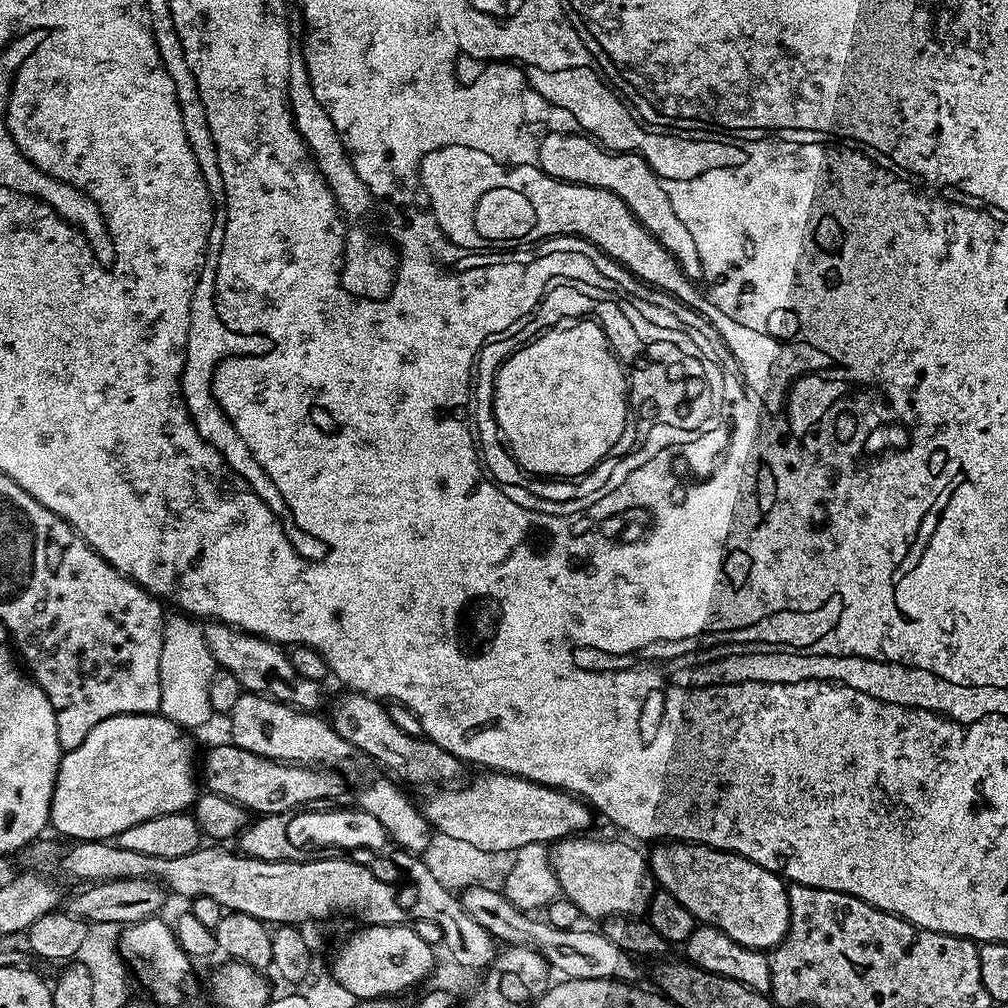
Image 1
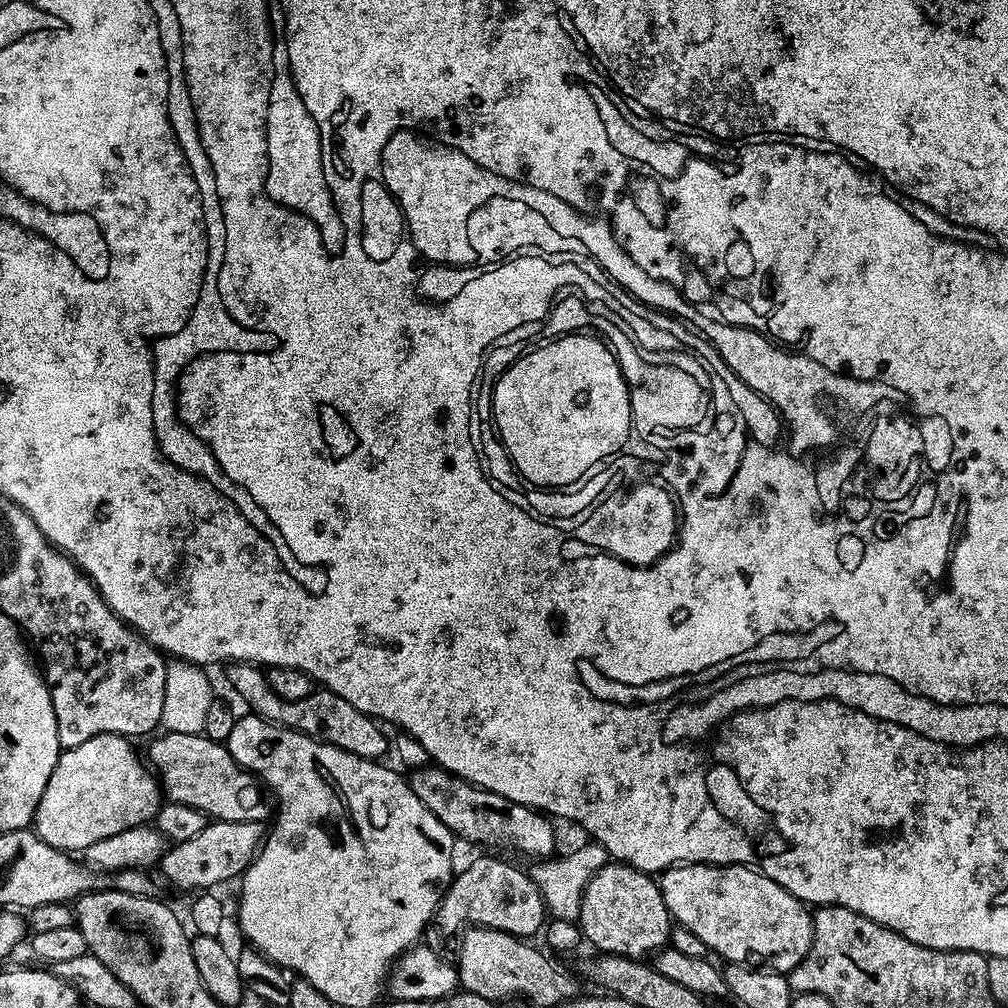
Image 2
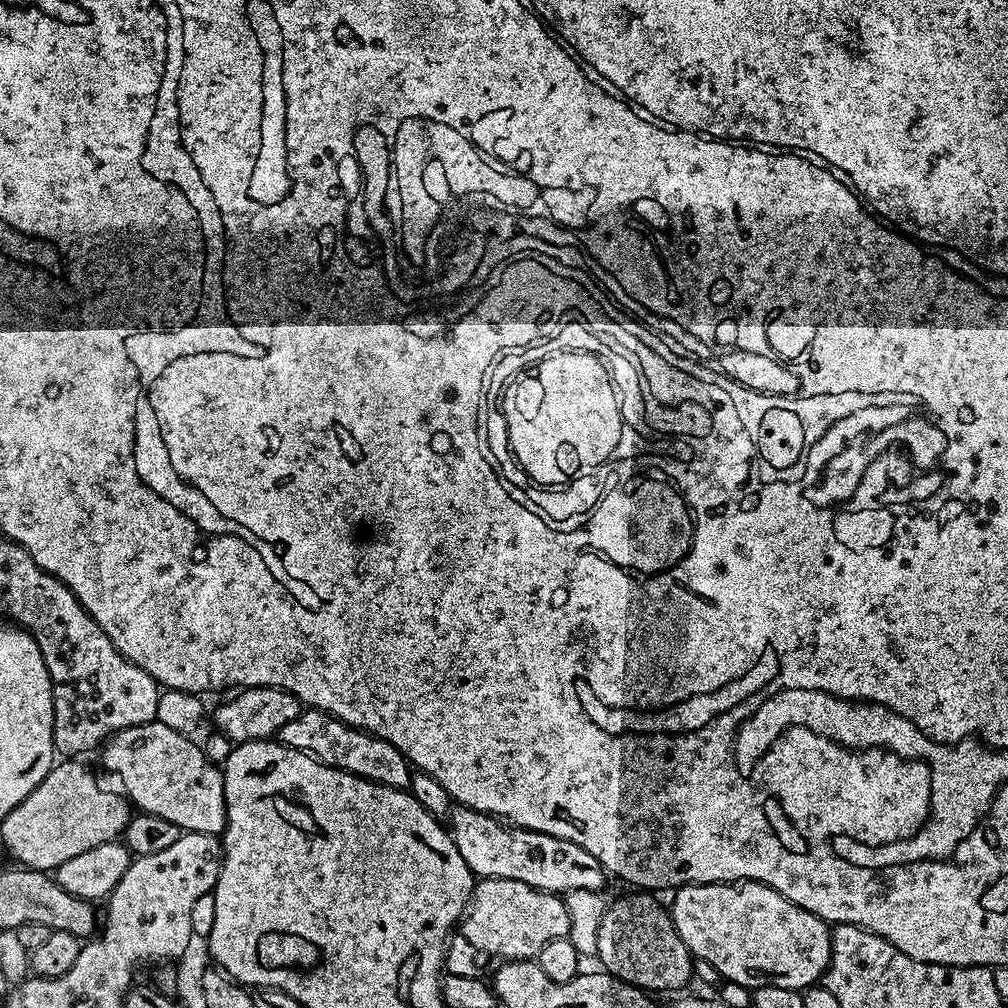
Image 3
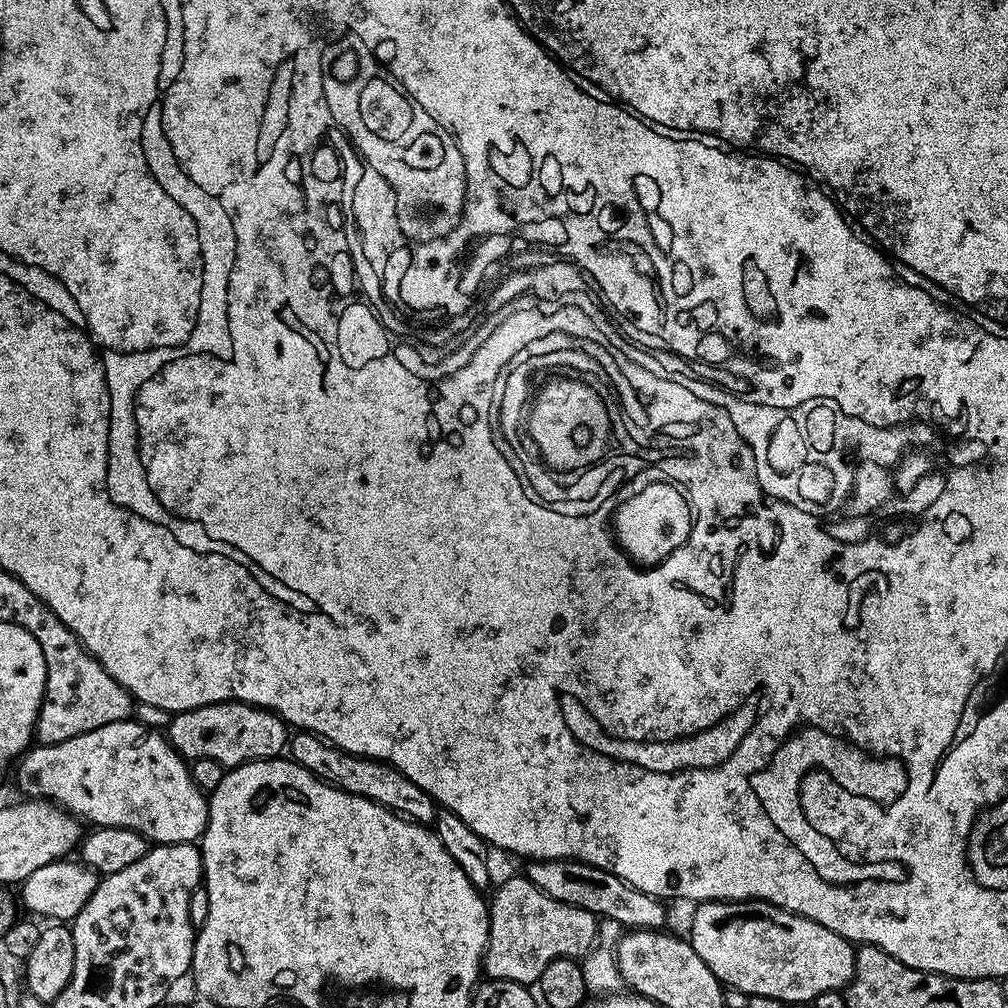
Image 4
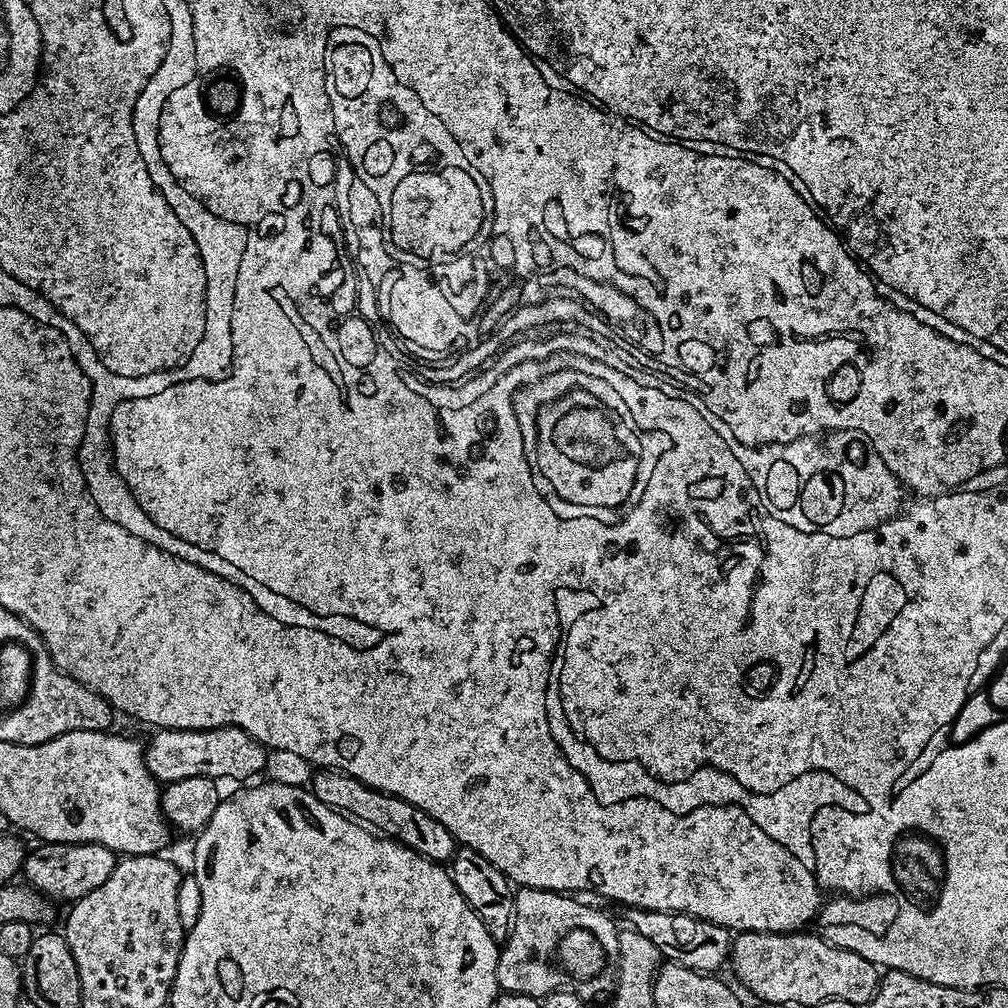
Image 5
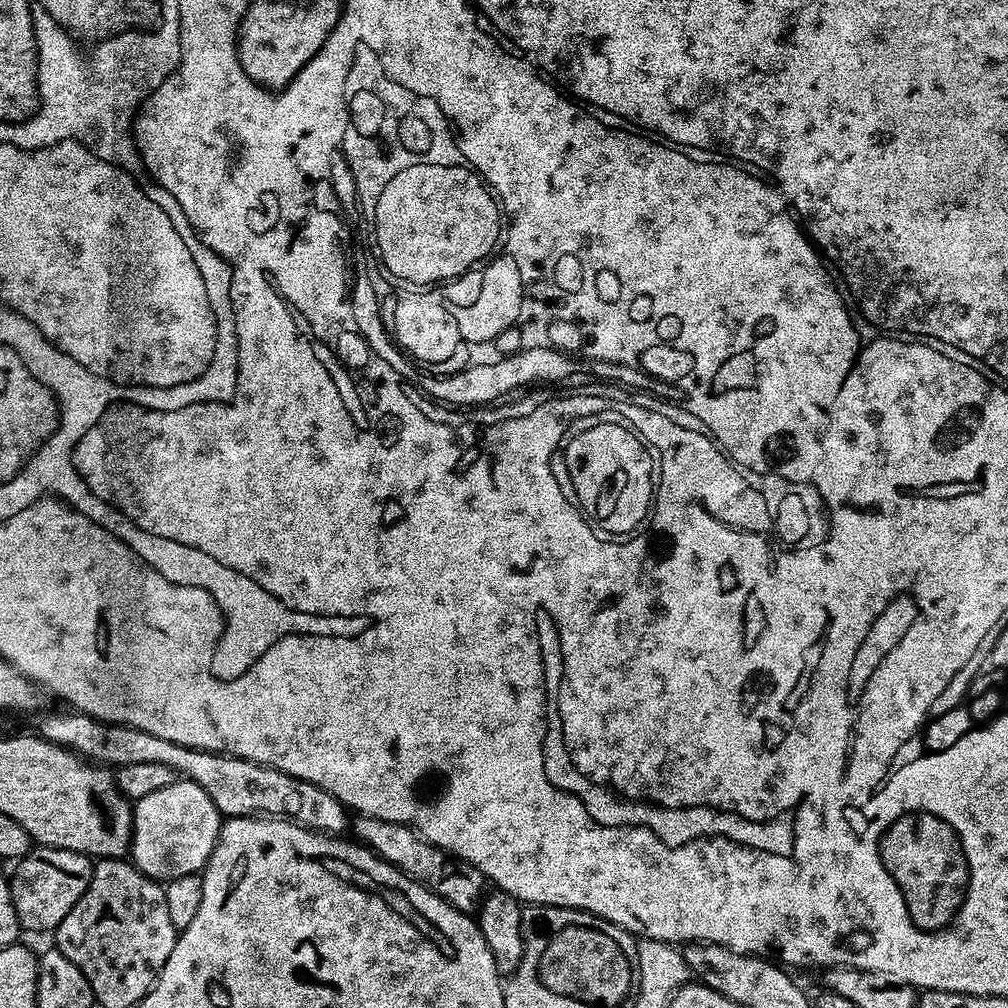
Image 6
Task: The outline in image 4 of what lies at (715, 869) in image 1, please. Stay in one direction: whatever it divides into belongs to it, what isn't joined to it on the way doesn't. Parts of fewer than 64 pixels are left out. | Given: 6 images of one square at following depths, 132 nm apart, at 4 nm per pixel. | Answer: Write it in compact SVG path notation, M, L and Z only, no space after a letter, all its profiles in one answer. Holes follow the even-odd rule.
M713 900L711 902L697 903L695 908L696 913L692 916L692 936L690 935L691 946L698 954L698 958L702 958L702 962L706 962L706 966L710 966L712 973L720 979L721 985L742 990L748 996L765 996L766 998L782 1000L785 1005L792 1006L792 1004L804 1004L807 1000L808 1003L815 1002L818 998L818 994L838 992L847 989L848 985L852 982L852 975L856 969L856 948L852 941L842 938L838 934L834 934L834 930L826 930L826 926L822 926L810 918L799 916L793 912L787 912L785 908L779 908L773 904L768 904L764 900L745 900L743 902Z

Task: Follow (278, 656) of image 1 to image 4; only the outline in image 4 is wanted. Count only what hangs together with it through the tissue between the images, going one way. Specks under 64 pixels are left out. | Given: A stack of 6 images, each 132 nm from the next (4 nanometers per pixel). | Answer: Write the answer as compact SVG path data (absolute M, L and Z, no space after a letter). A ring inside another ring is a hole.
M297 731L290 740L290 756L297 764L301 764L308 772L313 772L319 780L323 780L346 792L356 796L365 796L366 799L389 808L392 812L418 824L431 825L436 819L438 805L426 790L414 786L410 778L406 778L398 769L387 762L370 760L367 756L356 756L352 752L343 752L335 744L315 736L313 732Z

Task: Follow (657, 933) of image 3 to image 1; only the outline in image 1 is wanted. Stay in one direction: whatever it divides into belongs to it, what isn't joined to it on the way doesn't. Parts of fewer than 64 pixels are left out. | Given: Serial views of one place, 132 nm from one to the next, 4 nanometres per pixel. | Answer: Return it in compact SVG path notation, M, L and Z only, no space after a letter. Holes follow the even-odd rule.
M577 834L563 840L557 840L550 848L550 863L558 878L558 886L563 899L574 902L578 906L581 917L597 922L603 922L610 916L639 917L647 913L648 903L654 891L654 881L649 861L639 852L637 845L632 842L623 844L623 839L614 841L598 841L588 834Z

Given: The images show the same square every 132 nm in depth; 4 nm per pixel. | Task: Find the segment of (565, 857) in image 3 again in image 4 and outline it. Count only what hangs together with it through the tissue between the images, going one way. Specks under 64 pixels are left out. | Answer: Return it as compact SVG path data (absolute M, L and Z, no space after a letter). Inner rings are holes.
M568 858L536 860L529 864L532 865L526 871L528 879L555 900L585 908L600 918L614 919L624 930L637 928L660 930L665 927L665 905L657 897L631 888L625 880L620 880L610 871L594 868L591 864L583 862L573 862Z

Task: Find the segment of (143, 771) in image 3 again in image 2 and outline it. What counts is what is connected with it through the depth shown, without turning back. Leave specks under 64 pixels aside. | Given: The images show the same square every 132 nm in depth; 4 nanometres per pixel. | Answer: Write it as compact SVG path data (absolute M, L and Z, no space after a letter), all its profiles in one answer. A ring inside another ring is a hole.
M164 732L157 735L156 738L157 740L148 748L148 756L146 752L146 760L153 773L158 777L163 795L168 800L182 802L186 806L194 806L194 810L204 813L213 821L258 820L264 822L269 819L269 797L262 791L255 775L247 772L230 755L223 743L212 741L203 734L195 736L194 734Z

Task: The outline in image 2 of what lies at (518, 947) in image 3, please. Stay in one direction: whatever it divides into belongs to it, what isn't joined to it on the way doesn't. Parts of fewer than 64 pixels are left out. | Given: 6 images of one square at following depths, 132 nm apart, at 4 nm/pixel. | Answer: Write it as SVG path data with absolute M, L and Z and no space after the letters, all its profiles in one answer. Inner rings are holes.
M477 855L470 867L453 877L432 923L425 929L424 940L428 948L443 953L444 941L457 935L465 926L501 929L521 938L530 938L541 931L546 922L546 909L531 875L494 856L497 855Z

